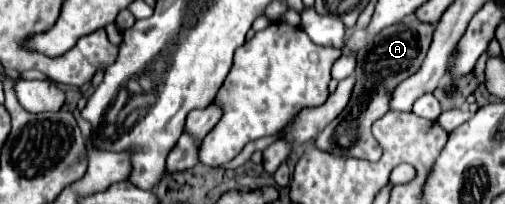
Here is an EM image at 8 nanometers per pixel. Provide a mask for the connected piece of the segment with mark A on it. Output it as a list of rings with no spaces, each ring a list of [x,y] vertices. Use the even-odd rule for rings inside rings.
[[[410,16],[408,20],[384,28],[380,34],[368,38],[366,46],[358,50],[358,64],[356,64],[356,90],[352,92],[348,110],[336,118],[336,122],[330,122],[314,140],[314,146],[322,152],[334,154],[334,156],[352,156],[352,158],[364,158],[364,160],[376,160],[380,158],[380,146],[374,142],[370,126],[384,116],[390,106],[388,98],[398,82],[412,76],[420,62],[424,62],[428,46],[432,42],[434,24],[420,22],[416,16]]]

